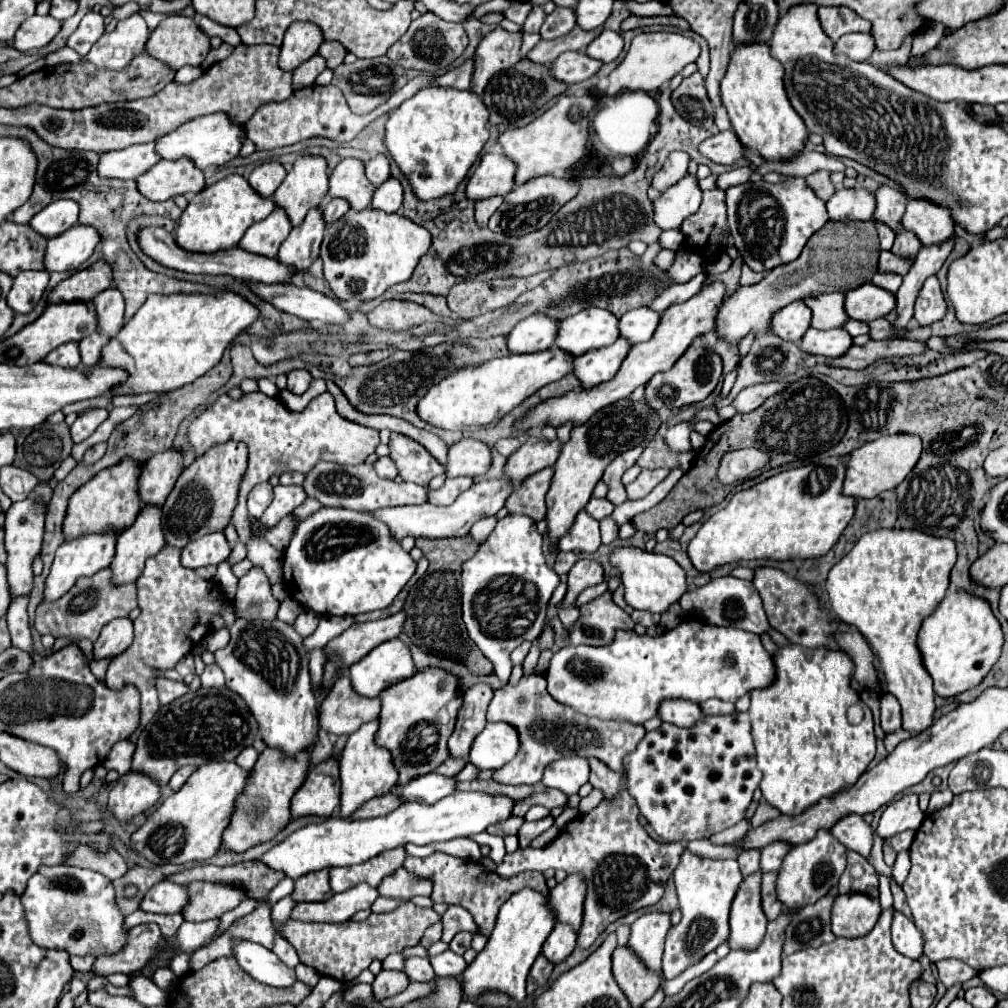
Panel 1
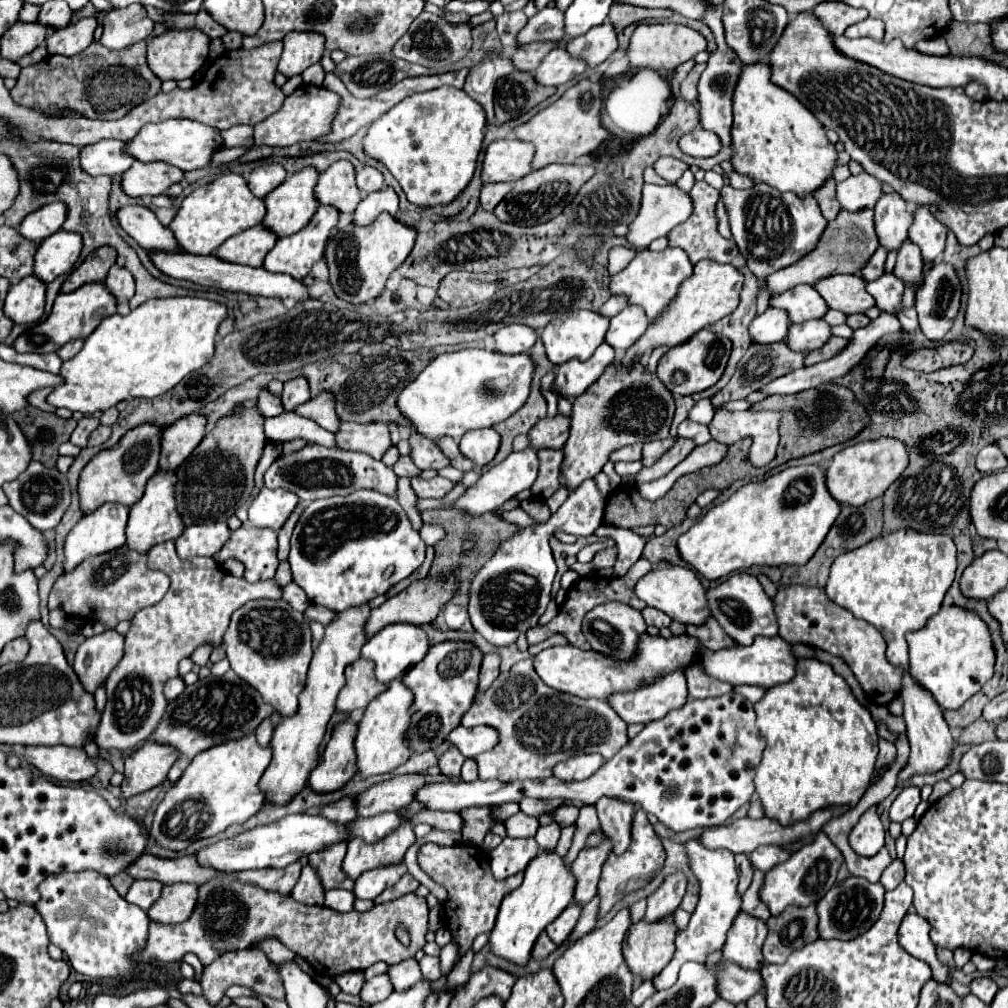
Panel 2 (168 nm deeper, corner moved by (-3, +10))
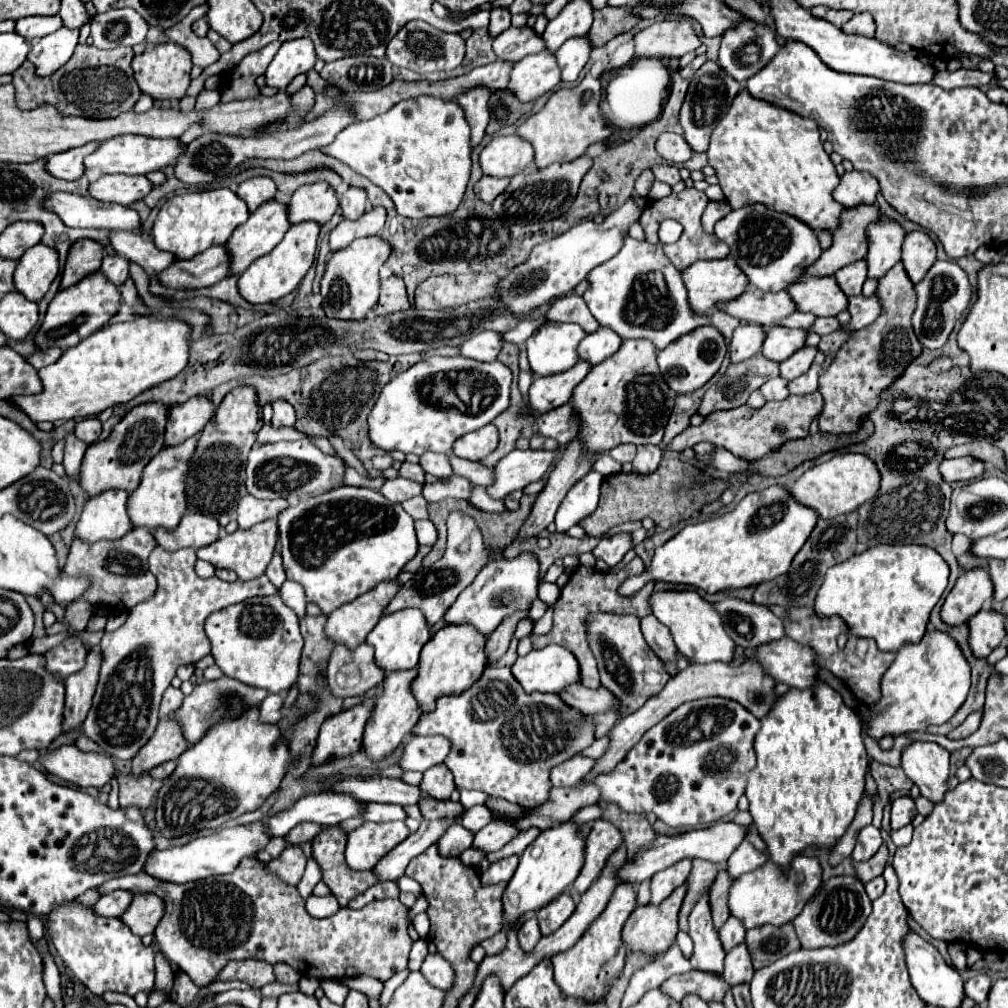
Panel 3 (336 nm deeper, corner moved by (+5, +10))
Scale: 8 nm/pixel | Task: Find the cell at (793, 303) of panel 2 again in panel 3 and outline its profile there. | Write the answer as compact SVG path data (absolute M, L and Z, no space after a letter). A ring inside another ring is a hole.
M747 290L739 298L733 298L725 304L717 304L717 310L727 312L747 324L773 324L789 314L795 312L793 302L785 290L781 292L761 292L761 290Z

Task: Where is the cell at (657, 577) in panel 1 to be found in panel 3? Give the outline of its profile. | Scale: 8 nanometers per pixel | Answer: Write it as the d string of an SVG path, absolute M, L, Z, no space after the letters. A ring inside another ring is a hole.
M655 592L649 600L653 608L653 616L663 622L677 644L679 654L683 654L691 664L709 664L709 662L731 662L735 654L735 642L727 636L721 624L721 616L717 610L705 602L697 592Z

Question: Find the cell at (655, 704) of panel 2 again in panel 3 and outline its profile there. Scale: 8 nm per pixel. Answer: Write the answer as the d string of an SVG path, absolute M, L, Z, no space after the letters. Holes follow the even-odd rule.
M571 684L569 688L565 688L565 692L559 692L559 694L561 694L561 700L565 700L565 704L585 714L607 712L609 708L619 712L617 698L611 692L607 692L603 686L597 690L591 690L591 688L585 688L583 684Z

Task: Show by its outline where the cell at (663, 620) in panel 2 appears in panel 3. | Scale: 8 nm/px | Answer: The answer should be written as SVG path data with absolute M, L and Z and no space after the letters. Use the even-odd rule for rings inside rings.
M653 614L641 620L641 632L649 648L659 656L661 662L677 662L677 648L671 638L671 632Z

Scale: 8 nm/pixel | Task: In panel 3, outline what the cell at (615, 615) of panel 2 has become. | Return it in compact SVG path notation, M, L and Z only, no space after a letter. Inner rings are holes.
M597 614L587 624L589 628L589 644L597 660L597 668L601 674L601 686L613 692L621 704L625 704L625 716L637 712L653 694L659 694L667 680L671 678L663 662L653 654L653 650L647 646L641 630L639 630L639 618L637 616L615 616L615 614ZM653 670L653 684L645 682L645 672Z

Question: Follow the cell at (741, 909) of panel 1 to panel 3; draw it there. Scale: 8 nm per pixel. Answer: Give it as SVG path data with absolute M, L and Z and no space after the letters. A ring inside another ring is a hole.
M739 944L725 956L723 980L729 986L737 986L737 984L749 982L751 978L753 978L753 966L751 966L749 952L747 952L745 944Z

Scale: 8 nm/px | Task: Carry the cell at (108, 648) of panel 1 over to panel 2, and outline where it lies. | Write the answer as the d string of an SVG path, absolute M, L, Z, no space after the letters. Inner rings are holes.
M105 630L87 638L79 646L73 668L87 692L95 692L95 688L117 666L123 656L123 640L125 636L117 630Z

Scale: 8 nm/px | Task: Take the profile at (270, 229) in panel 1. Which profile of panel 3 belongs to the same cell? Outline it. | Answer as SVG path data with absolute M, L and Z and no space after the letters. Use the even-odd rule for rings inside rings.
M213 246L189 260L179 260L173 268L157 274L157 280L173 290L197 290L213 286L229 272L229 258L225 246Z

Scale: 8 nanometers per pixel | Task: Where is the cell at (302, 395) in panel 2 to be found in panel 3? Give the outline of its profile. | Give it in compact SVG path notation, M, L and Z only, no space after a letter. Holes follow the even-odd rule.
M285 400L273 402L273 420L271 420L271 424L275 428L295 426L295 410L291 408L291 404L287 404Z

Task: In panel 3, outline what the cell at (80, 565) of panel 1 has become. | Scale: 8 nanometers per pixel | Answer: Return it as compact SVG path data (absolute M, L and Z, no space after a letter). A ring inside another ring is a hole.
M109 490L101 492L101 496L89 498L77 522L75 538L83 542L97 542L119 540L125 536L133 528L127 514L127 498L129 492L125 490Z

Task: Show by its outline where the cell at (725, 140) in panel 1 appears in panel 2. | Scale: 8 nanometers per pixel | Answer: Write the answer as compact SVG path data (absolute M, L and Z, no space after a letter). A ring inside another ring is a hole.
M699 126L679 140L679 148L689 156L709 158L721 150L721 138L715 132L709 132Z

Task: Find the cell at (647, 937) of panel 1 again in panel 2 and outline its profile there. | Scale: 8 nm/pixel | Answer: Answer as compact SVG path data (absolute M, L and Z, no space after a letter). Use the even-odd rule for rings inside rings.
M683 874L667 876L665 882L647 898L645 922L653 924L669 918L679 908L681 898L685 894L685 886L687 886L687 880Z

